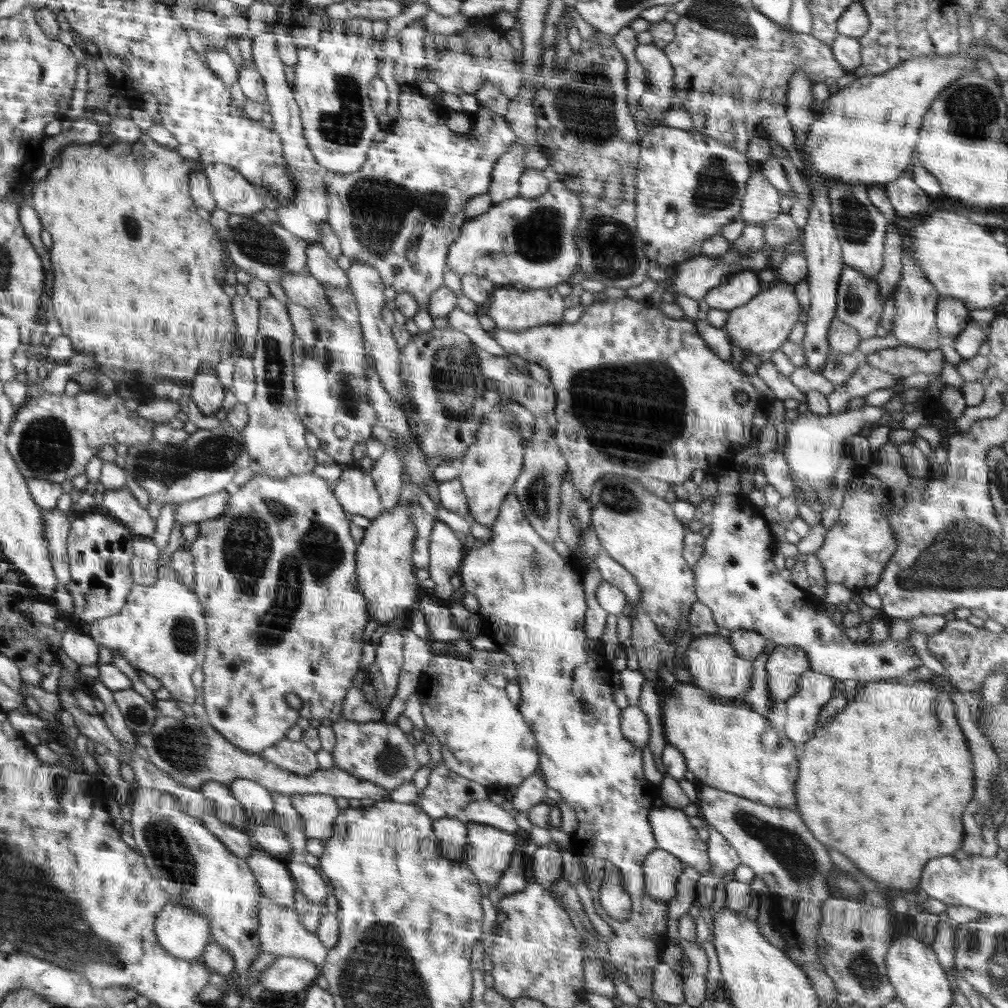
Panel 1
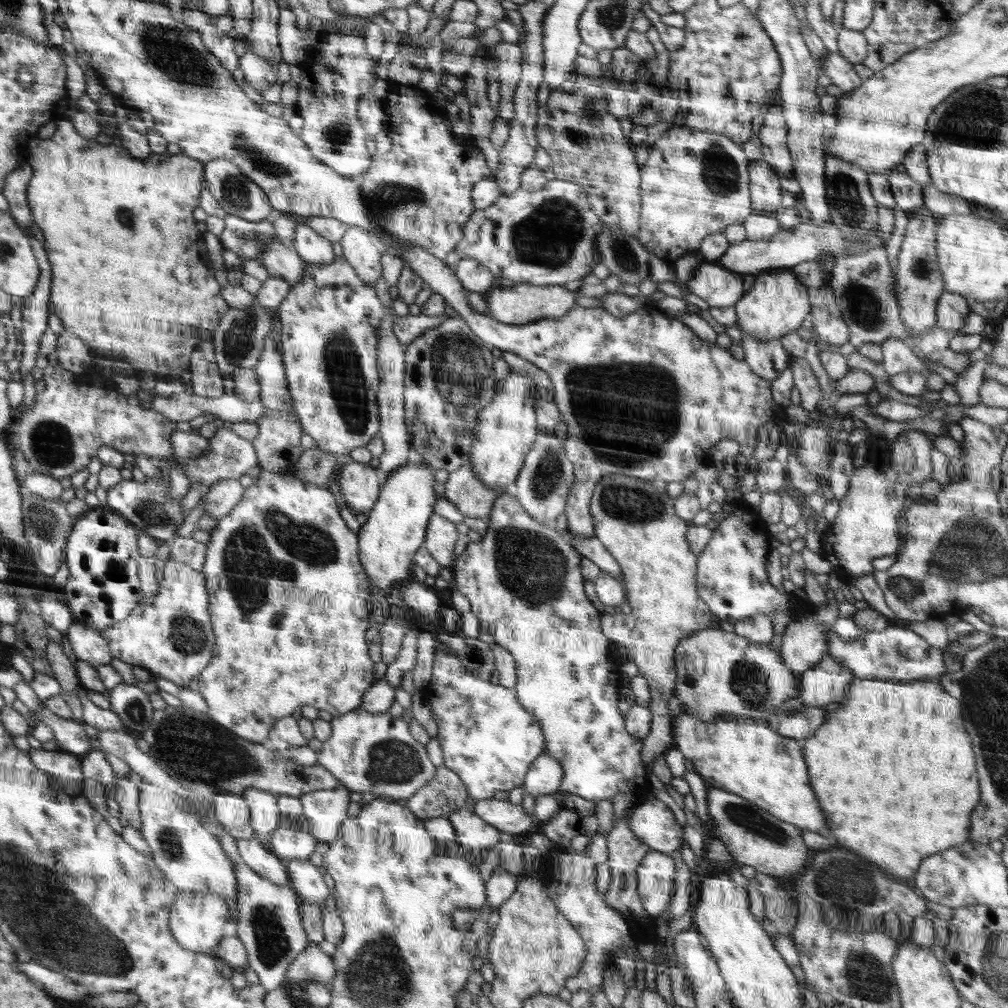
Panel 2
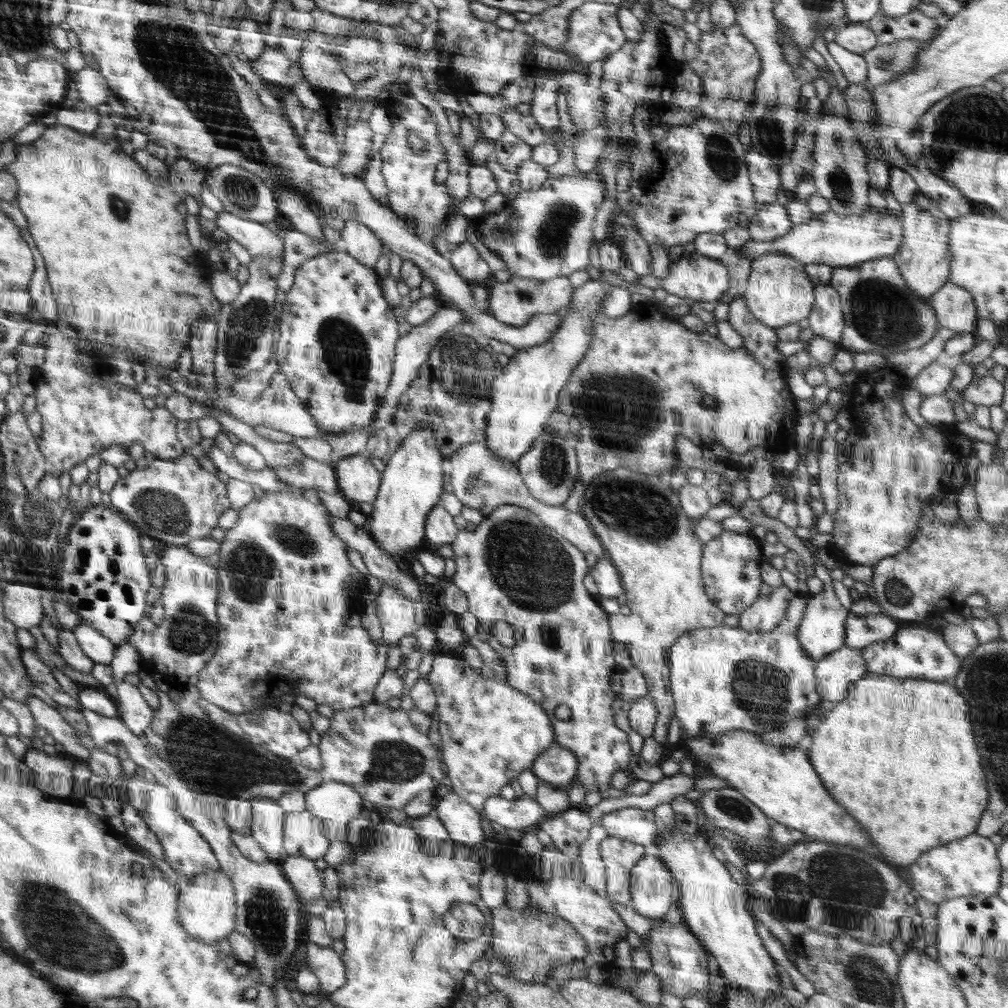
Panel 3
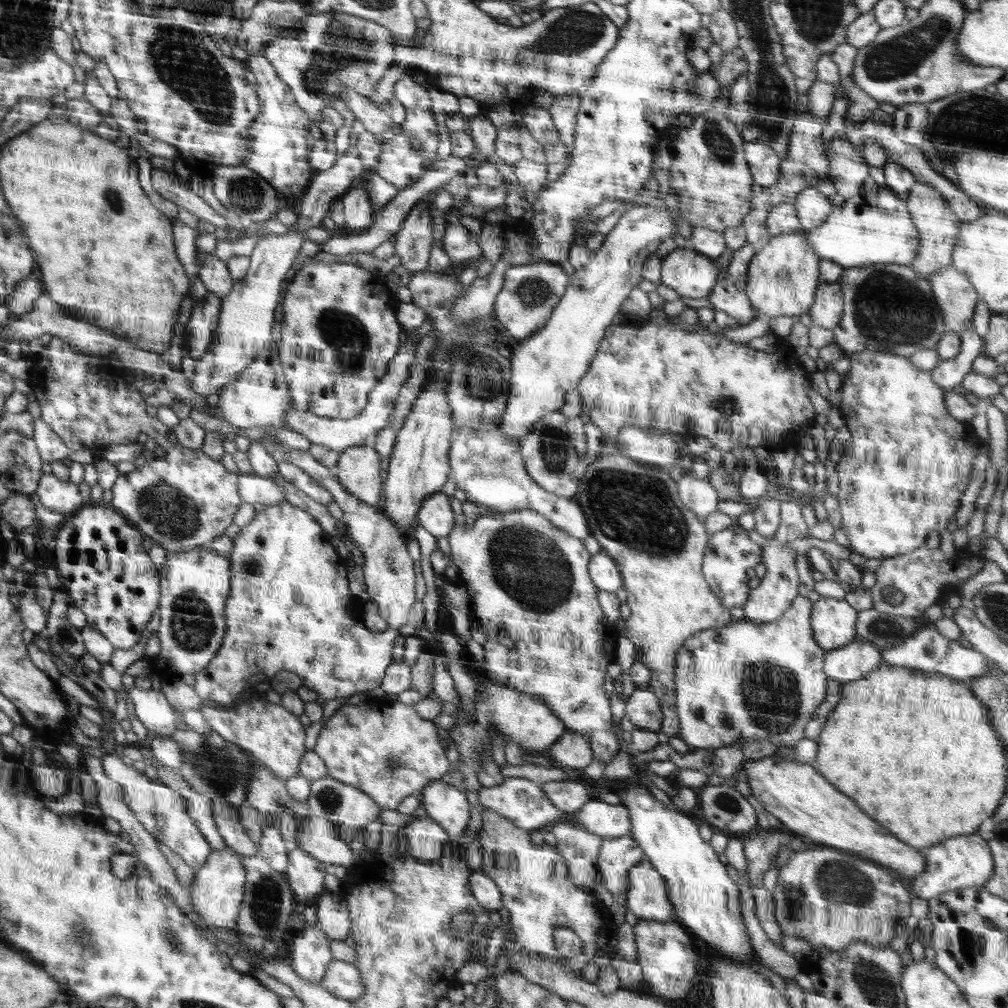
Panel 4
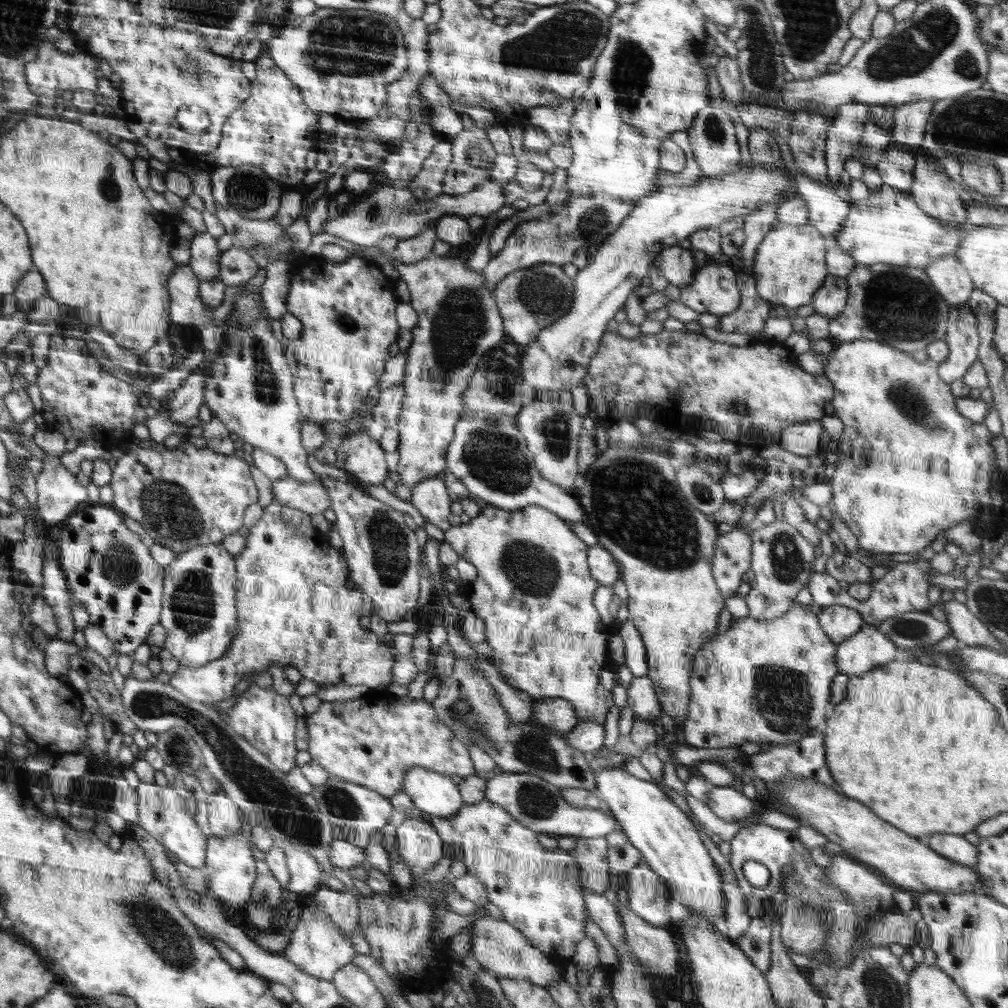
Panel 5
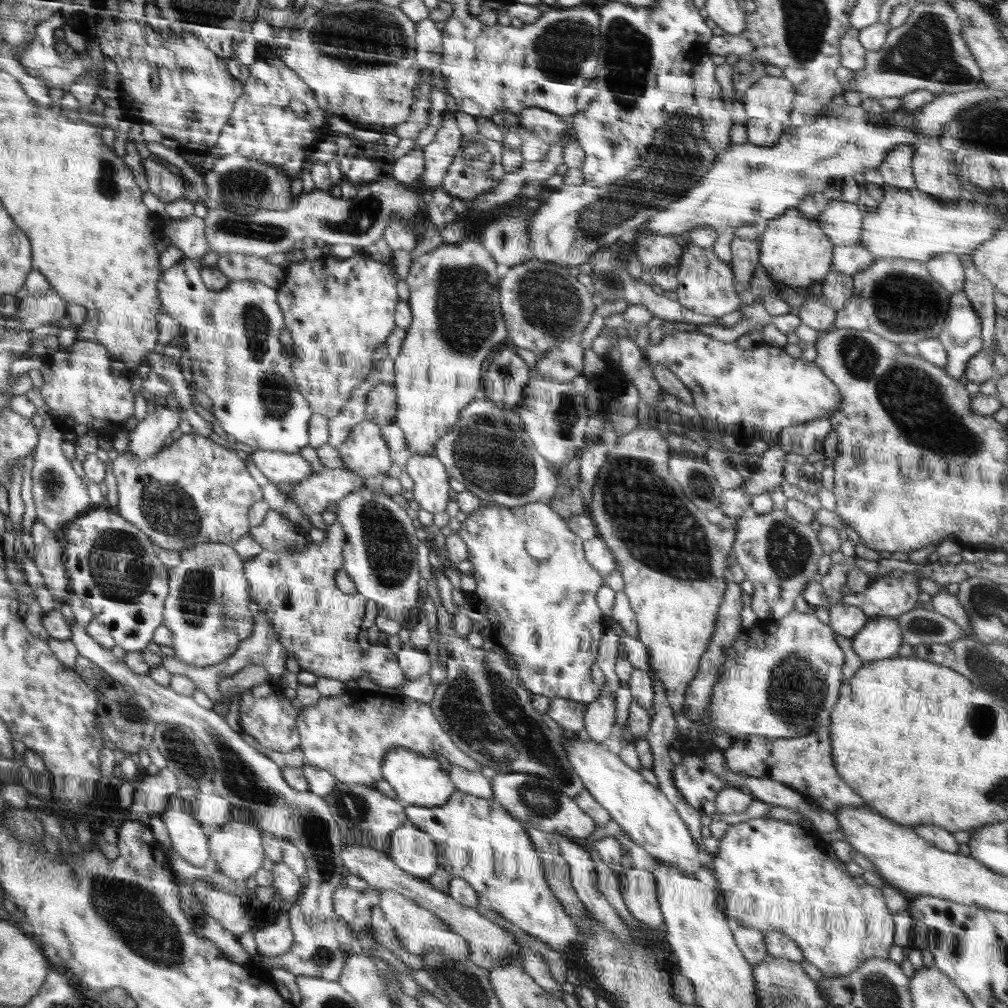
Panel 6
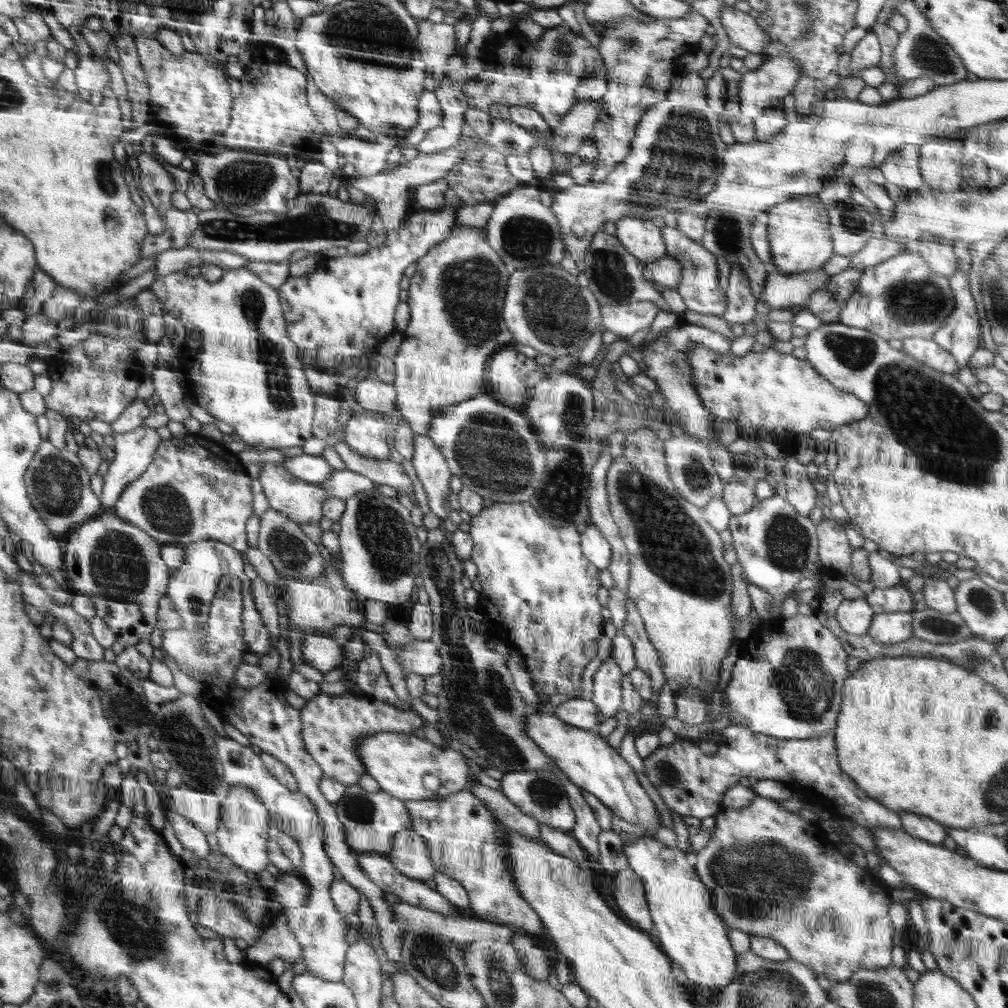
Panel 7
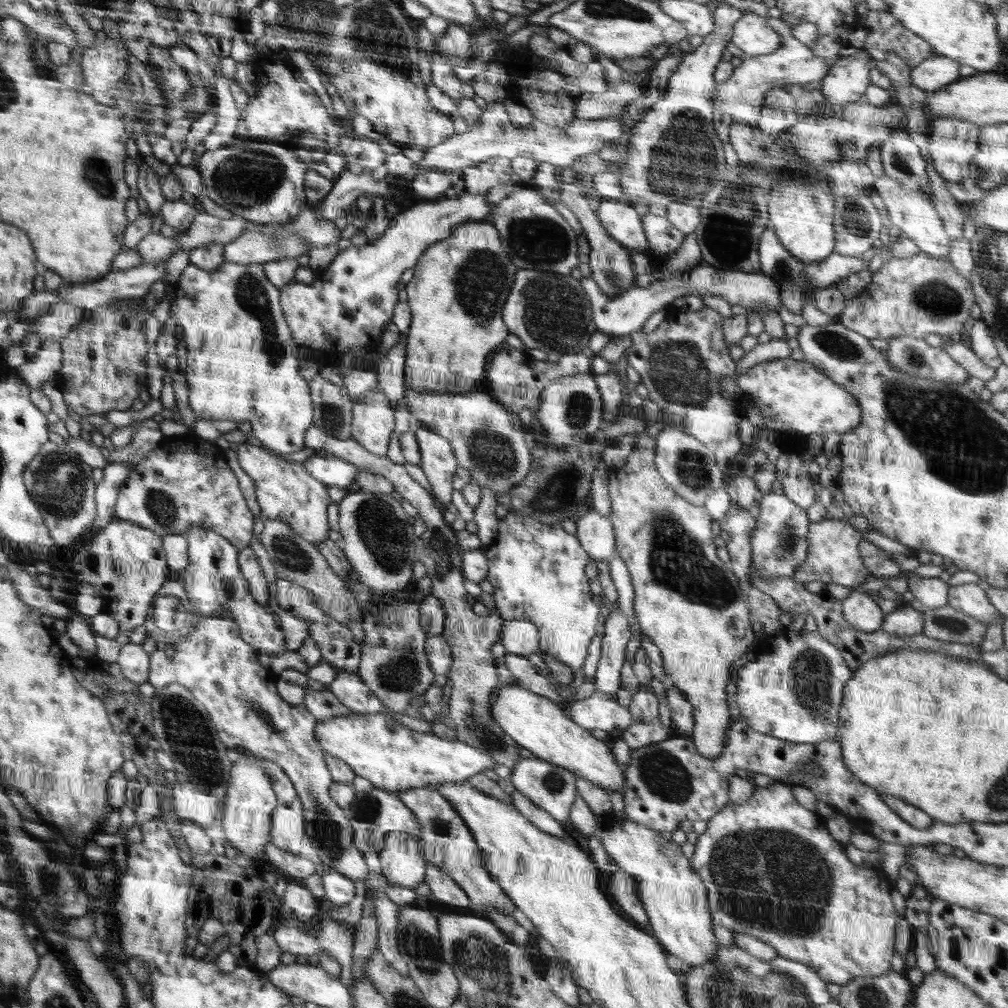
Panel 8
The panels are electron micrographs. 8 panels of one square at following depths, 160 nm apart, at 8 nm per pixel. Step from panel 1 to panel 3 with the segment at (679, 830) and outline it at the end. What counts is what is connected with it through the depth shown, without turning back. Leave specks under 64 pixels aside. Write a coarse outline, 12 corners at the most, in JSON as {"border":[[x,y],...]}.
{"border":[[628,807],[604,814],[610,838],[656,845],[654,812]]}

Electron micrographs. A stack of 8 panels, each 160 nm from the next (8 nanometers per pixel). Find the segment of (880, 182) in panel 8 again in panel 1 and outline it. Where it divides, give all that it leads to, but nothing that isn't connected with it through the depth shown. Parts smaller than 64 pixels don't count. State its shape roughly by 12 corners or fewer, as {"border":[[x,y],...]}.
{"border":[[941,299],[936,308],[940,336],[958,336],[969,322],[964,302]]}

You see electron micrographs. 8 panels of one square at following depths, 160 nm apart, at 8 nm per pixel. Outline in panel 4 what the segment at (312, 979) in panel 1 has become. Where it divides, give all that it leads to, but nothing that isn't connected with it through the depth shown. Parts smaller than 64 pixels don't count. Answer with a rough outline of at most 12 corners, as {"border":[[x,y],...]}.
{"border":[[343,960],[328,965],[320,984],[349,1001],[366,989],[359,967]]}

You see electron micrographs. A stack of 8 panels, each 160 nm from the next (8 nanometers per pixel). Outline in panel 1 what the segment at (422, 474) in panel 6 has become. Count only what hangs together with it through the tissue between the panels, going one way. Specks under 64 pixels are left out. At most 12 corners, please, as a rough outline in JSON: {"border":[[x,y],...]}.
{"border":[[436,520],[429,538],[429,577],[438,600],[455,588],[465,557],[458,534]]}

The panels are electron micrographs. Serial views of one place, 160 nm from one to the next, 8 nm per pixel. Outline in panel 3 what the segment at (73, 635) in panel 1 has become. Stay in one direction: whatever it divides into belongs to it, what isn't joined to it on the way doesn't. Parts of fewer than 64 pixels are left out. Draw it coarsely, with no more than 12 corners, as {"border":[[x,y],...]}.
{"border":[[80,623],[72,630],[92,662],[108,665],[118,646]]}

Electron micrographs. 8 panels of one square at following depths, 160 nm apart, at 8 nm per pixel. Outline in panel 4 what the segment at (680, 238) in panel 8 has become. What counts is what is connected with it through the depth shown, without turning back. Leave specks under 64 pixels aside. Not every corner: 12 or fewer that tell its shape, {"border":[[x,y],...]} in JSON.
{"border":[[721,272],[708,300],[742,325],[753,318],[744,291]]}

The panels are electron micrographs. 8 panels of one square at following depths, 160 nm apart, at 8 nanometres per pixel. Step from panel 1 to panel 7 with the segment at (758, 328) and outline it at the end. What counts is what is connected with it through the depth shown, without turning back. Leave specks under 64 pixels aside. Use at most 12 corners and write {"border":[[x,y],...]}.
{"border":[[816,195],[770,207],[772,270],[808,273],[833,255]]}

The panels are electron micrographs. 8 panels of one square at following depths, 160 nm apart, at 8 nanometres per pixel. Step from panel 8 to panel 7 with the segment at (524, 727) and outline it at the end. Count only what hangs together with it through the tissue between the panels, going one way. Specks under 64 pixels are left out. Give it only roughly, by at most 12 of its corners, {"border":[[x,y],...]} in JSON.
{"border":[[534,711],[527,735],[614,814],[658,830],[636,772],[596,731]]}

